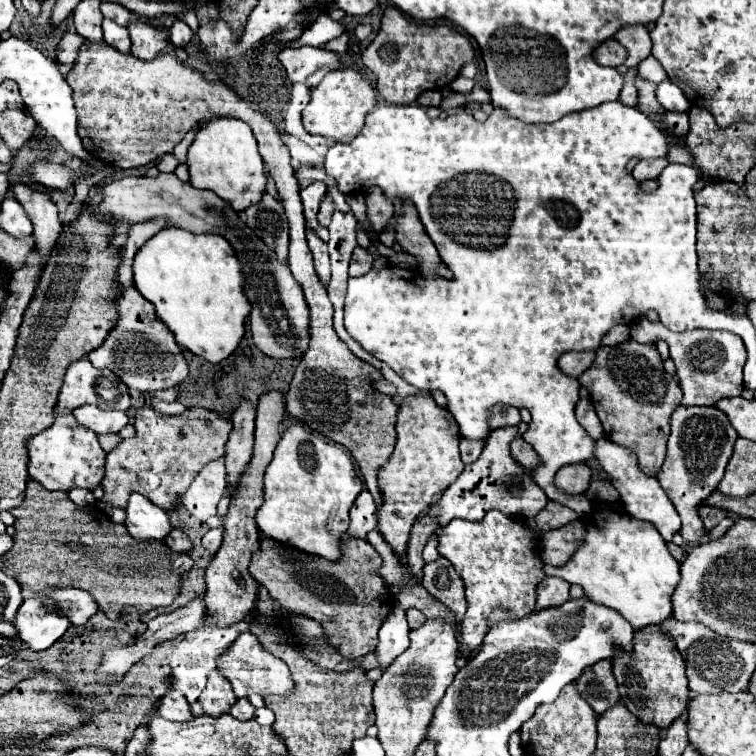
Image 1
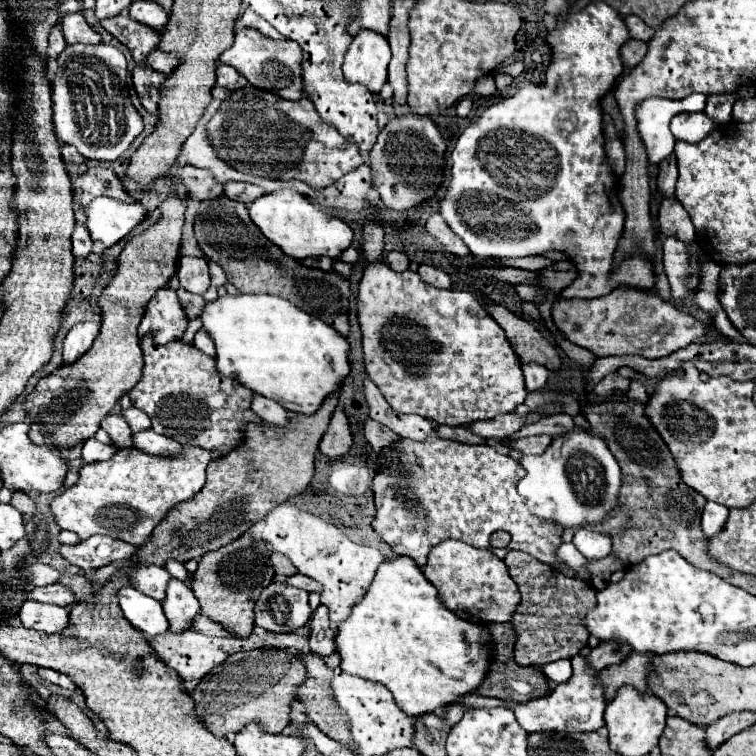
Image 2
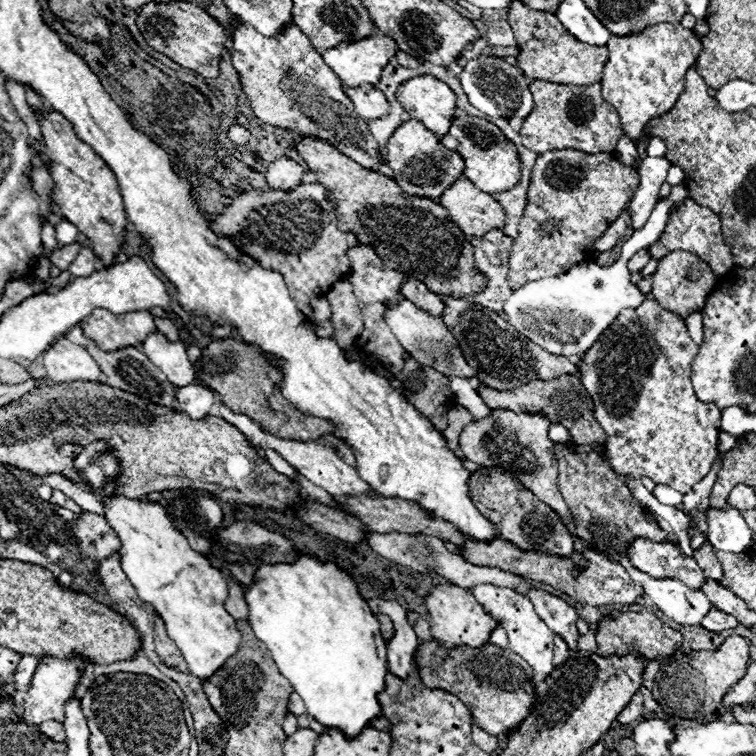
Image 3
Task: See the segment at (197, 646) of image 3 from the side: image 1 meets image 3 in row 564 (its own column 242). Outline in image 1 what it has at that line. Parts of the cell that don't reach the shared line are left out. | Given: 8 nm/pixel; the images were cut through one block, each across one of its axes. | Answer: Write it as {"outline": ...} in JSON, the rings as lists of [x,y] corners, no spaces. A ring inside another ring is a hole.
{"outline":[[[214,118],[206,126],[202,126],[188,148],[188,172],[190,184],[194,188],[204,188],[216,192],[224,202],[232,206],[232,210],[242,212],[248,206],[262,200],[266,192],[266,176],[264,176],[264,162],[258,154],[256,140],[252,130],[242,120],[230,118]]]}

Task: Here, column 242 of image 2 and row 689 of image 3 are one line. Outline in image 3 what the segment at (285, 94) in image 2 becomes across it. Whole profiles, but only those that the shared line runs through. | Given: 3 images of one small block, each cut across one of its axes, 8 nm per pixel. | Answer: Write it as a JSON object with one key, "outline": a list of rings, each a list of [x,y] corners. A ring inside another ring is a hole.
{"outline":[[[42,656],[40,664],[32,676],[32,682],[24,694],[24,722],[40,724],[44,720],[58,720],[64,722],[64,706],[74,696],[76,686],[80,684],[80,676],[84,672],[84,658],[54,658]]]}

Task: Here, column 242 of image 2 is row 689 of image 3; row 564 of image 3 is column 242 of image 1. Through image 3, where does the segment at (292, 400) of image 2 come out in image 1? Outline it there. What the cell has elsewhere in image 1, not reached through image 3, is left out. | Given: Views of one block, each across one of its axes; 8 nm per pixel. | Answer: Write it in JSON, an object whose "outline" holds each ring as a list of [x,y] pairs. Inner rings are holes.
{"outline":[[[182,228],[160,230],[134,258],[134,284],[138,292],[156,306],[158,318],[176,336],[176,342],[188,348],[192,354],[202,356],[212,364],[226,360],[240,344],[246,328],[246,318],[250,316],[250,302],[244,294],[244,272],[242,262],[236,258],[230,242],[218,234],[194,234]]]}

